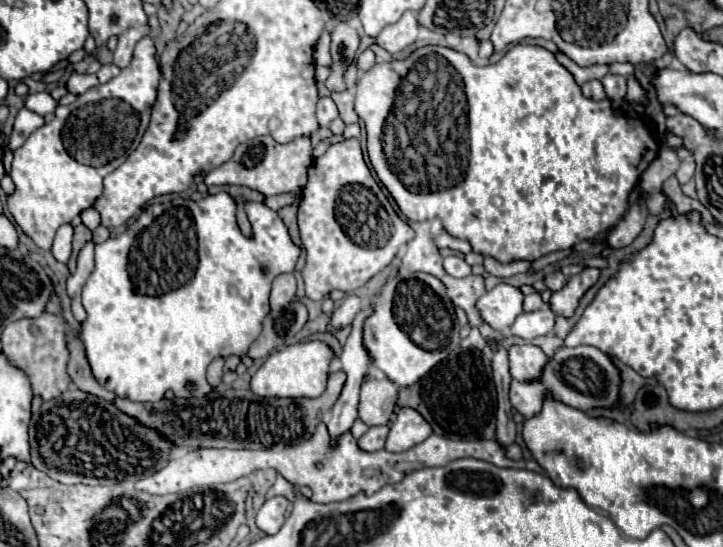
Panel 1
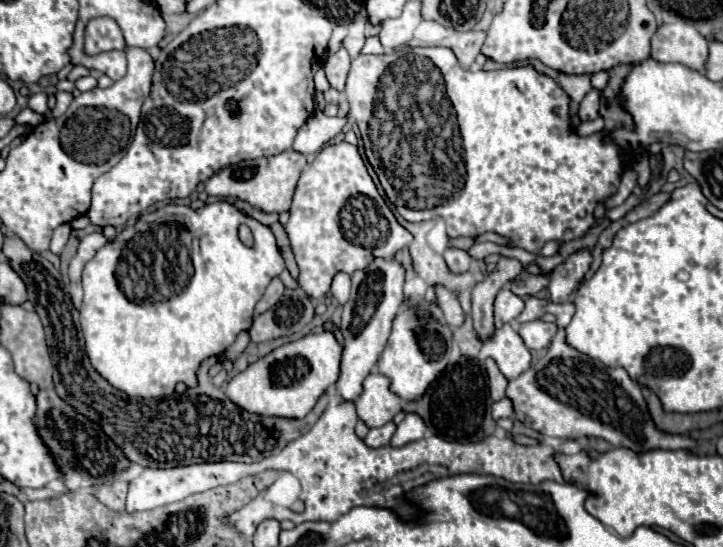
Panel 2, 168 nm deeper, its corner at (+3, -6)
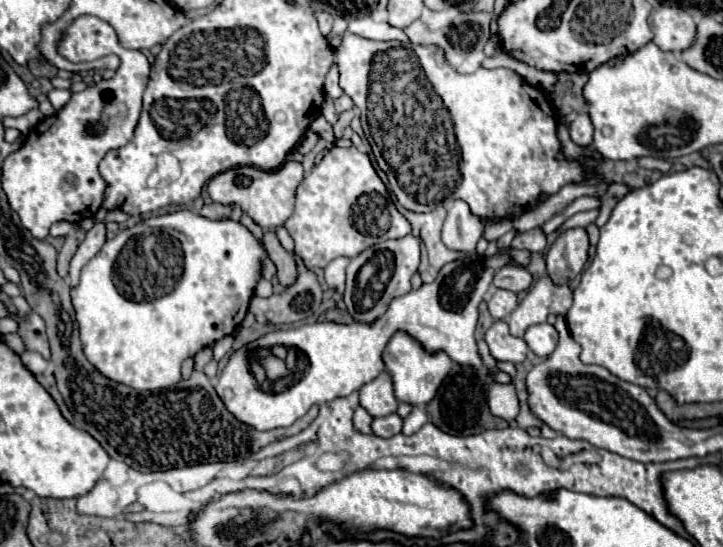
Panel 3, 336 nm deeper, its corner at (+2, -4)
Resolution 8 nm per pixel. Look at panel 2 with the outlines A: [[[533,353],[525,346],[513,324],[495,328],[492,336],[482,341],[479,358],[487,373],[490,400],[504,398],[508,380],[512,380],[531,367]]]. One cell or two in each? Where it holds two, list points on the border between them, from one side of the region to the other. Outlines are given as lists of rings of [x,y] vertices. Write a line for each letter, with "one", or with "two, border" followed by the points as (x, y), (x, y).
A: two, border (482, 362), (489, 357), (499, 371), (508, 379)

